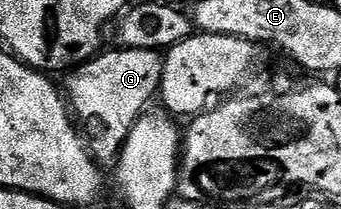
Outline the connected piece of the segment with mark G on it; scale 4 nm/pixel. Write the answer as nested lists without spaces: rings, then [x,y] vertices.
[[[129,47],[115,50],[105,50],[88,62],[73,66],[66,75],[67,102],[82,127],[84,122],[83,130],[86,132],[91,154],[100,165],[115,164],[132,126],[145,114],[149,106],[147,103],[157,98],[164,68],[164,55],[160,51]]]

